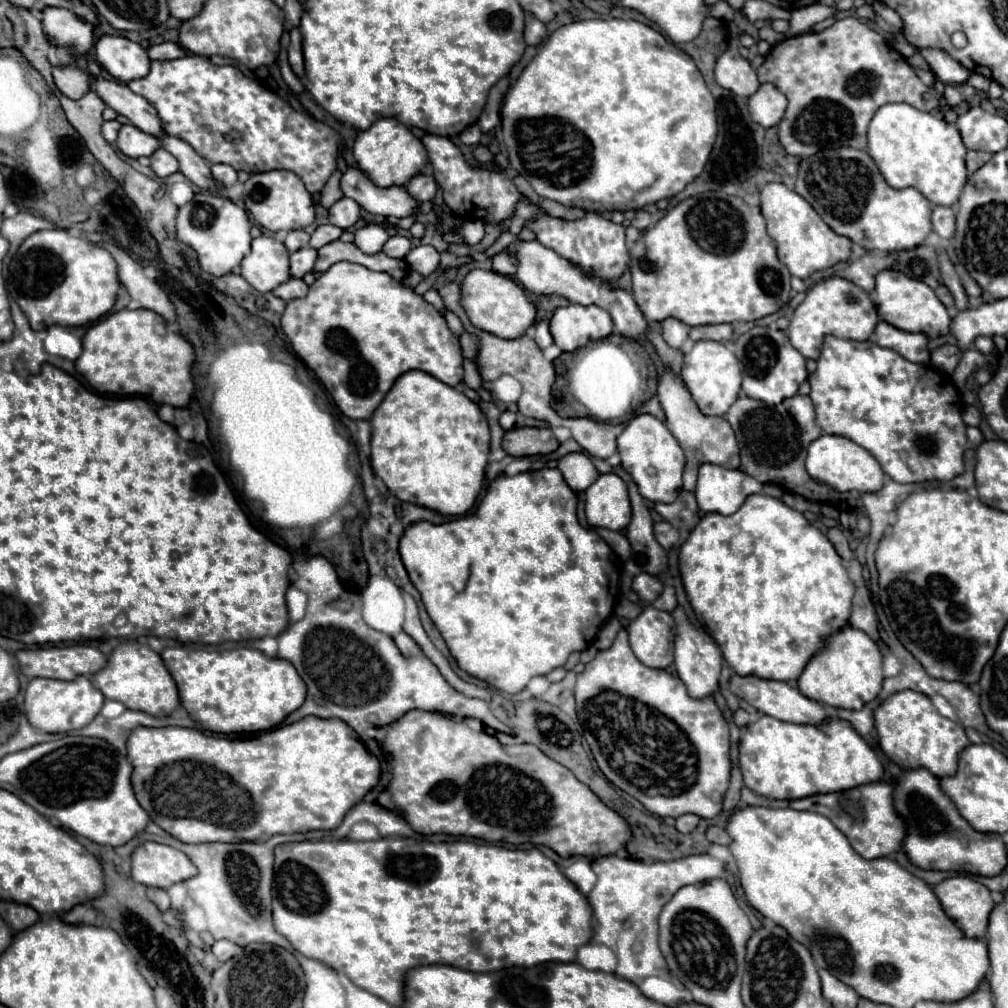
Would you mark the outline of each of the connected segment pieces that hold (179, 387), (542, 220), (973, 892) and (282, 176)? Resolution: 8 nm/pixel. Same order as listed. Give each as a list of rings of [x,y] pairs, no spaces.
[[[118,310],[94,322],[82,336],[82,354],[76,358],[76,370],[98,392],[144,394],[156,404],[182,408],[190,402],[194,384],[190,366],[194,362],[192,346],[166,328],[162,316],[152,310]]]
[[[594,212],[574,222],[552,218],[552,216],[540,216],[528,222],[528,228],[536,232],[540,244],[552,248],[556,254],[564,256],[576,266],[582,266],[584,270],[598,274],[604,282],[614,282],[628,266],[628,248],[626,248],[626,236],[622,224],[614,224]]]
[[[952,876],[936,884],[934,894],[966,938],[986,940],[988,916],[996,904],[984,884],[968,876]]]
[[[270,170],[252,174],[244,182],[244,204],[252,218],[266,230],[298,230],[314,222],[314,202],[310,192],[304,188],[304,182],[288,170]]]

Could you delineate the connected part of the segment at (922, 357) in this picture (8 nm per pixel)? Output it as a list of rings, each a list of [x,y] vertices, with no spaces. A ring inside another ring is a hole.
[[[880,320],[874,330],[874,342],[882,348],[890,348],[890,350],[898,352],[900,356],[904,356],[906,360],[916,362],[916,364],[926,364],[930,360],[930,352],[926,348],[926,344],[928,344],[926,334],[904,332],[884,320]]]

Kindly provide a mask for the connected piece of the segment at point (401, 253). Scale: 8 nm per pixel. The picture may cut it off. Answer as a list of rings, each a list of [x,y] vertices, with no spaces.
[[[390,236],[382,252],[390,258],[404,258],[410,252],[410,240],[404,236]]]

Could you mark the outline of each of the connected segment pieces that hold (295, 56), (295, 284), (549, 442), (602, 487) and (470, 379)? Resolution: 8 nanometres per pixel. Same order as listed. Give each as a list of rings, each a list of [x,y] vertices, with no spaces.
[[[298,28],[290,30],[290,46],[288,46],[288,62],[292,72],[298,78],[304,78],[304,60],[302,60],[302,36]]]
[[[288,278],[284,284],[276,286],[272,292],[274,292],[278,298],[282,298],[282,300],[288,302],[288,300],[294,300],[294,298],[302,298],[302,296],[306,296],[308,286],[306,286],[306,282],[300,280],[300,278]]]
[[[512,428],[502,438],[502,448],[510,456],[550,454],[558,448],[558,440],[550,428]]]
[[[614,472],[598,476],[586,490],[586,520],[590,526],[624,530],[630,524],[632,508],[626,482]]]
[[[464,358],[464,382],[466,382],[470,388],[474,388],[474,390],[482,388],[480,372],[478,372],[476,364],[474,364],[470,358]]]

